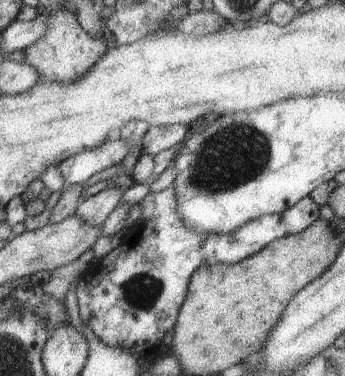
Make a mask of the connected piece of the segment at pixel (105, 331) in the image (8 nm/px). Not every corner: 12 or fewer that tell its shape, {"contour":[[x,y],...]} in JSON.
{"contour":[[148,192],[77,280],[104,344],[172,353],[196,267],[234,264],[319,219],[309,196],[228,234],[194,234]]}

